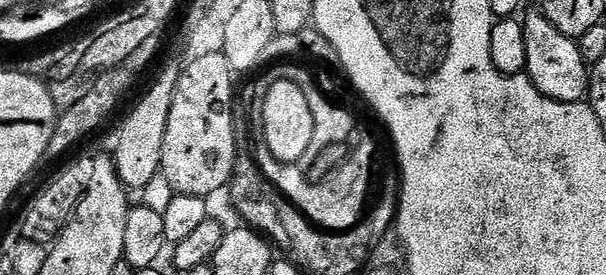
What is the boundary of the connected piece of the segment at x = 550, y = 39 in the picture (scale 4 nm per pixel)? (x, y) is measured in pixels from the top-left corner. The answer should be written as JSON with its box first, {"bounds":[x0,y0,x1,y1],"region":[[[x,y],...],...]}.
{"bounds":[523,22,589,102],"region":[[[527,22],[523,27],[525,44],[527,45],[526,75],[531,83],[558,102],[581,102],[588,96],[589,62],[583,59],[583,50],[580,43],[569,34],[563,34],[552,22]]]}

